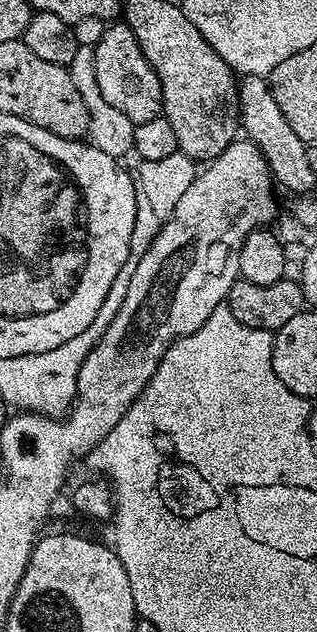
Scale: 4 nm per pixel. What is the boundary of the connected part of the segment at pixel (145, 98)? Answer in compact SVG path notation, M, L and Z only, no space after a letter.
M125 21L111 22L104 29L104 37L94 48L96 57L96 81L100 85L100 93L104 93L104 101L113 105L128 117L128 121L140 124L152 121L162 115L162 86L160 77L148 65L132 29Z

